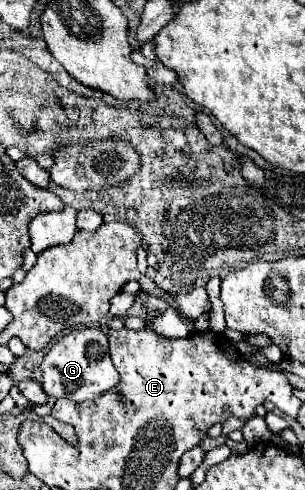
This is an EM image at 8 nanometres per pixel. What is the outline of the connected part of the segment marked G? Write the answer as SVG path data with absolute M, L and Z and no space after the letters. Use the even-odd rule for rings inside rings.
M84 327L64 335L44 357L44 391L54 397L66 397L72 401L86 401L102 395L104 391L116 387L118 371L114 369L108 355L108 337L100 327Z

